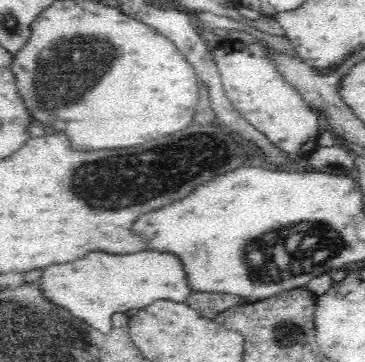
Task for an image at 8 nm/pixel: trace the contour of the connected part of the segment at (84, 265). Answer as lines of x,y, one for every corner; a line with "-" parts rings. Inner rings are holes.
140,250
126,255
103,251
88,252
72,263
53,263
43,267
38,280
41,297
56,307
64,307
72,317
88,323
102,335
113,327
113,315
140,309
159,300
182,303
191,293
179,259
171,253

